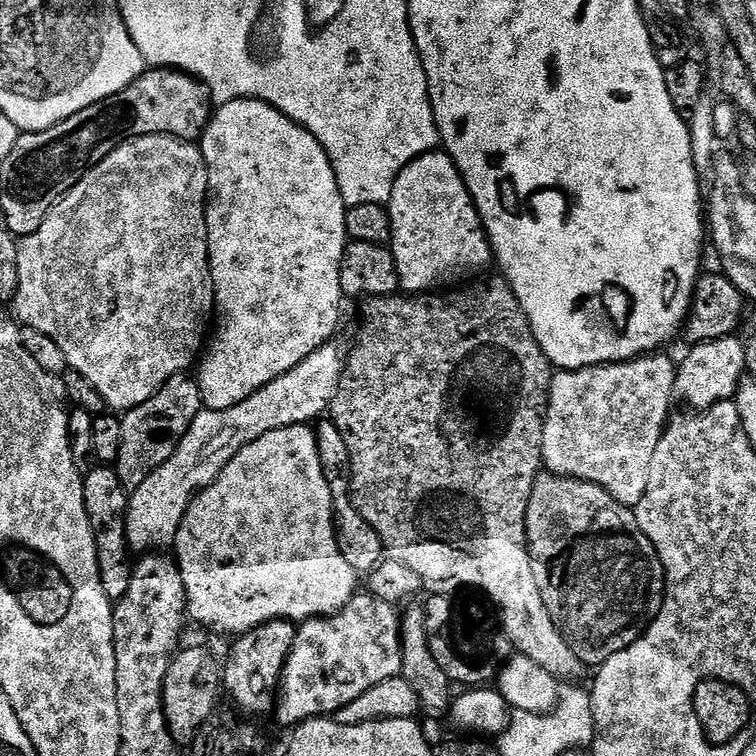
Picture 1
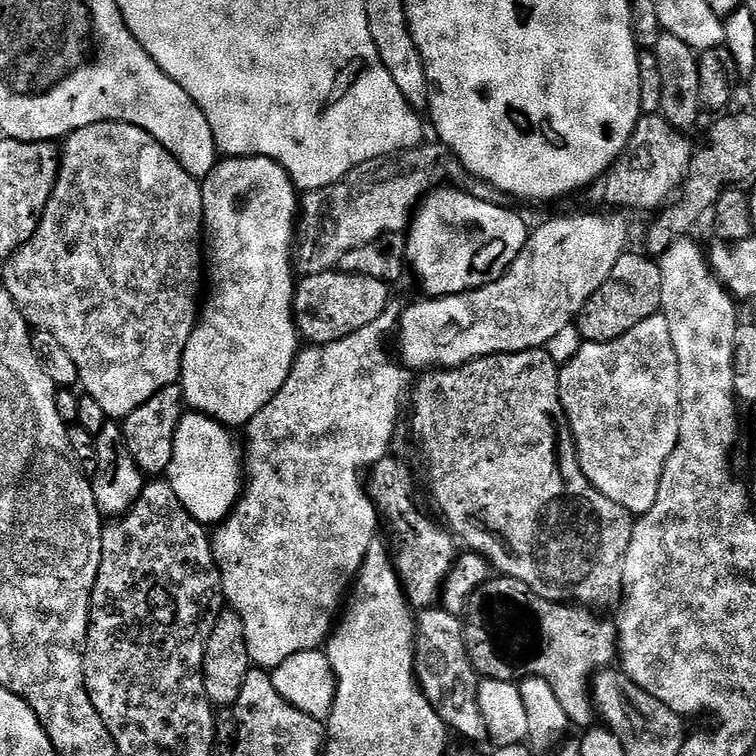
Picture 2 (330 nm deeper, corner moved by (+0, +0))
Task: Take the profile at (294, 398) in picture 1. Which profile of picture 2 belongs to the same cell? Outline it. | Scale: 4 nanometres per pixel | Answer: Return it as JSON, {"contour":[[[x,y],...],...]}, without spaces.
{"contour":[[[612,210],[607,214],[548,220],[529,231],[518,258],[493,284],[457,296],[420,298],[417,304],[405,307],[398,325],[399,359],[403,367],[457,368],[495,352],[521,352],[547,346],[554,334],[574,323],[582,306],[610,278],[614,262],[629,247],[625,213]]]}

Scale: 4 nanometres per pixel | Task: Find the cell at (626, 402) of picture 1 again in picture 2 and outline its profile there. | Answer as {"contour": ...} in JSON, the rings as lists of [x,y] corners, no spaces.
{"contour":[[[663,314],[638,322],[634,330],[601,344],[581,343],[578,354],[570,358],[560,370],[560,397],[564,417],[576,443],[576,457],[582,466],[582,474],[610,502],[618,502],[633,517],[647,514],[658,498],[658,486],[662,482],[662,470],[674,446],[678,446],[680,433],[680,375],[678,354],[674,354],[674,342],[670,342],[670,326]]]}

